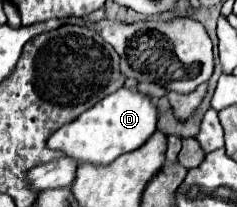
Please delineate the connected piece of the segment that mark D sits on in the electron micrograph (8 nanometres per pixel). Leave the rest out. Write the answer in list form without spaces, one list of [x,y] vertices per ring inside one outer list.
[[[119,88],[105,96],[97,106],[85,110],[77,120],[65,124],[49,138],[49,148],[61,150],[65,156],[73,156],[79,162],[111,164],[117,156],[137,150],[157,130],[157,104],[151,96],[131,88]]]

